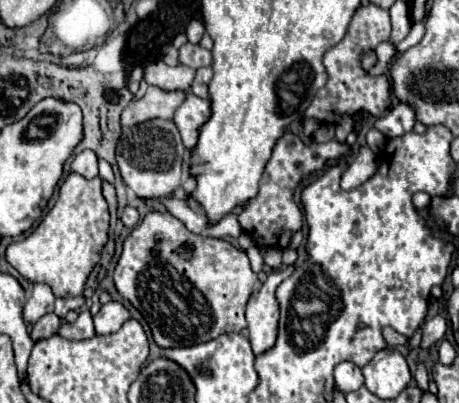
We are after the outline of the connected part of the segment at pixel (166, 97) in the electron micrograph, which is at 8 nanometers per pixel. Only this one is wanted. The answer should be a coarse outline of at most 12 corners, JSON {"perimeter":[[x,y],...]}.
{"perimeter":[[148,86],[130,102],[120,122],[134,126],[152,118],[170,120],[186,100],[182,90]]}

